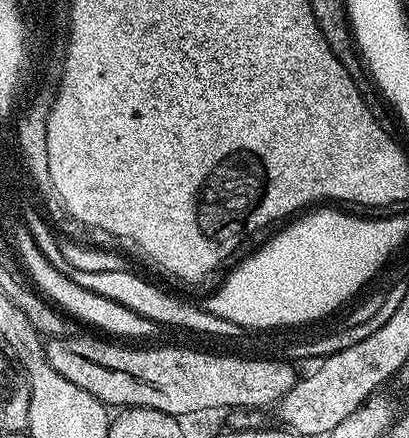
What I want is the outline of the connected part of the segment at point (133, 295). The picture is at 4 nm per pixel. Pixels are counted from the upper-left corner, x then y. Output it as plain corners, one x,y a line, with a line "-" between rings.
63,245
52,252
42,252
50,264
54,264
74,284
90,292
97,293
98,296
108,297
134,312
138,312
142,317
148,318
153,324
165,322
168,326
185,326
188,330
197,330
200,334
213,334
216,338
236,338
242,334
242,328
233,322
227,322
226,319
219,318
208,312
207,309
199,310
196,306
187,306
184,302
179,302
176,298
171,298
168,294
163,294
152,282
147,282
144,278
139,278
136,274
131,274
128,270
111,270
110,267
93,264
88,270
78,268
78,260
75,257
67,258
66,250

